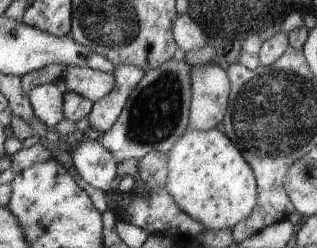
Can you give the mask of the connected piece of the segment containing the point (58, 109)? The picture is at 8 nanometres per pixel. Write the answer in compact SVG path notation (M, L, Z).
M56 83L35 86L26 96L30 99L34 116L49 129L64 118L64 93Z

